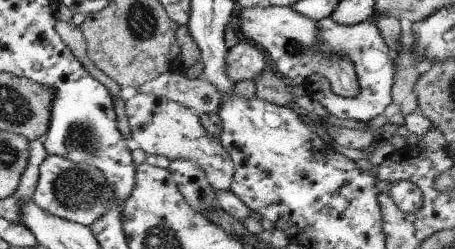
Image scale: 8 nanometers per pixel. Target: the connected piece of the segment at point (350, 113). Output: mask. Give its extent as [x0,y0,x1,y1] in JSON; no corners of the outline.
[303,17,394,122]

